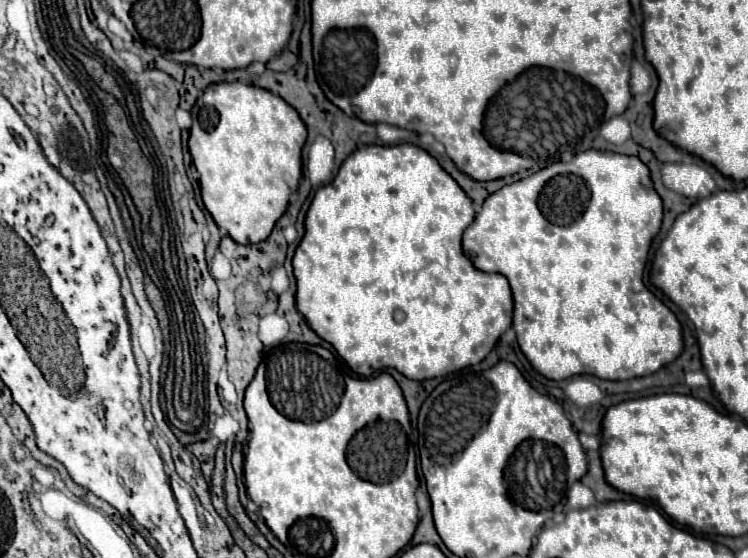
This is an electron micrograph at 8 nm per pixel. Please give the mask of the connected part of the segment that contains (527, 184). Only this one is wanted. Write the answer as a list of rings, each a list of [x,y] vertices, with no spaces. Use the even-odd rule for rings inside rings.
[[[588,149],[582,151],[578,155],[574,155],[572,161],[568,163],[552,163],[544,169],[540,169],[538,173],[520,179],[516,183],[510,183],[502,189],[498,189],[496,193],[492,193],[484,205],[482,211],[476,215],[474,223],[464,231],[464,239],[462,239],[462,247],[464,253],[472,259],[472,263],[488,273],[502,273],[512,287],[514,293],[514,331],[518,337],[518,345],[522,349],[522,353],[528,357],[528,361],[532,363],[532,367],[542,373],[548,379],[560,381],[560,379],[568,379],[572,375],[596,375],[600,379],[612,379],[612,381],[624,381],[624,379],[634,379],[634,377],[644,377],[650,375],[654,371],[658,371],[660,367],[668,365],[670,361],[674,361],[682,349],[684,349],[684,341],[682,341],[682,327],[676,319],[676,315],[644,285],[644,267],[648,261],[648,249],[652,243],[652,237],[658,233],[662,225],[662,199],[654,189],[654,183],[650,179],[650,169],[634,155],[620,155],[614,151],[596,151],[596,149]]]

